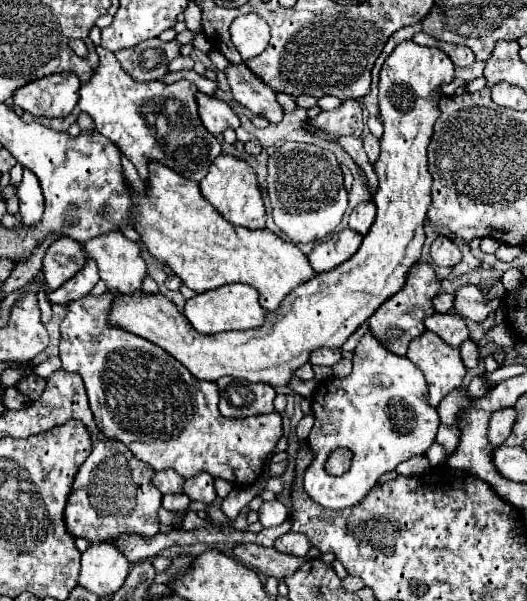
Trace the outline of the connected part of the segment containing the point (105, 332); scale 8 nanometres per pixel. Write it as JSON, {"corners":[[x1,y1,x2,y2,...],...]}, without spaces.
{"corners":[[105,292,101,296,87,294,85,298,73,300,67,304,67,316,61,322,59,358,63,362,63,370,81,374,99,430,107,438,121,440,141,462,149,464,155,470,171,468,183,478,193,478,193,474,207,472,215,478,231,482,235,488,251,486,263,470,263,458,273,454,279,438,283,436,281,416,277,412,243,419,221,416,217,408,219,388,215,382,199,382,163,348,109,322,115,296,117,294,113,292]]}

